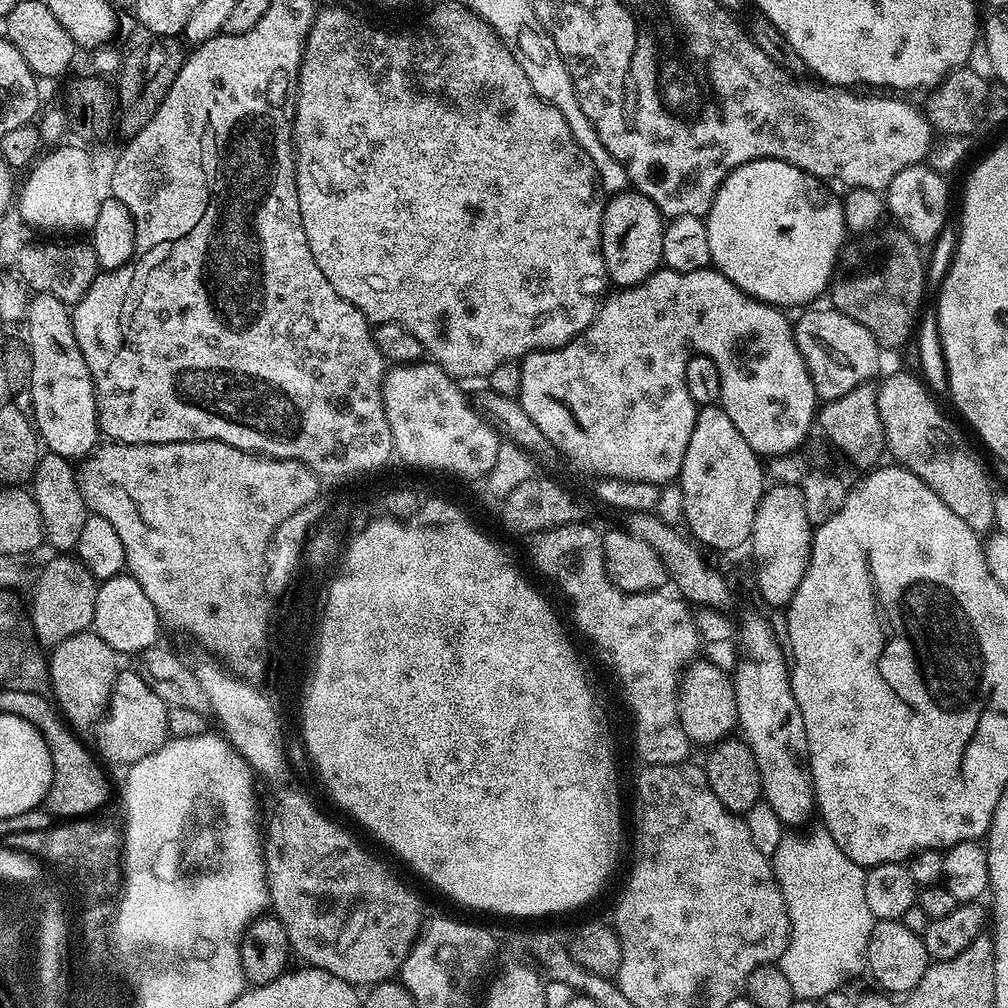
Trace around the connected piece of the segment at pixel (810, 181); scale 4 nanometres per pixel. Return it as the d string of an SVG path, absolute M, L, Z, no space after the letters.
M755 160L754 162L746 162L742 166L738 166L730 175L722 182L722 186L716 192L716 197L712 203L706 217L708 226L708 237L710 238L710 254L712 255L712 264L716 271L721 272L726 278L730 278L730 282L734 282L748 296L753 296L756 300L761 300L767 304L774 304L781 309L789 310L795 304L804 304L800 306L808 306L816 300L820 295L829 291L832 283L832 273L836 270L836 262L840 258L840 249L846 243L846 229L844 227L844 205L839 195L835 196L831 192L827 183L821 182L817 177L811 176L808 172L804 172L798 166L787 164L781 160Z

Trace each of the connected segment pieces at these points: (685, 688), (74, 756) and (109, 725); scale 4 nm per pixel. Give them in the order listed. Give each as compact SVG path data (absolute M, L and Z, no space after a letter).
M696 662L687 669L680 681L680 721L682 730L694 743L715 746L737 731L740 715L736 705L736 685L716 664Z
M57 709L52 716L55 716L54 722L60 730L56 730L56 734L44 734L44 730L39 730L46 742L47 749L50 750L52 762L51 789L46 797L47 809L60 818L64 818L64 808L72 808L74 818L76 818L76 810L83 810L86 816L97 813L94 811L108 800L110 794L108 780L103 770L92 758L93 753L90 750L89 753L71 733L69 725Z
M136 672L119 673L108 706L94 725L95 751L100 751L112 764L134 765L142 758L153 756L169 739L169 706L154 692L149 681Z

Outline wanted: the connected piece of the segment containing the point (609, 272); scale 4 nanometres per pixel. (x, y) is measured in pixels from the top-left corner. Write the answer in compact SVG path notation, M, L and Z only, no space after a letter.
M625 190L617 192L604 205L602 226L600 227L600 249L604 255L604 271L607 279L616 283L617 289L633 288L648 276L653 276L662 264L662 234L664 233L665 217L660 215L658 206L650 202L638 191Z

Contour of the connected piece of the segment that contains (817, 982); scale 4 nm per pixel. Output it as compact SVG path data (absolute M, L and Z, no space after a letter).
M819 830L813 836L784 836L776 844L776 853L771 853L770 859L772 862L772 869L776 875L778 886L782 890L782 898L788 907L788 917L792 923L792 933L788 939L786 950L779 958L779 966L782 974L786 974L786 979L790 981L790 990L793 997L798 1000L814 1000L819 1001L822 997L837 991L841 987L843 980L850 974L864 972L866 968L866 961L868 958L868 943L870 942L870 934L872 933L873 919L870 914L870 905L866 903L866 878L864 873L866 869L861 864L856 864L850 858L846 858L846 854L842 854L842 850L838 850L838 842L834 842L827 830Z

